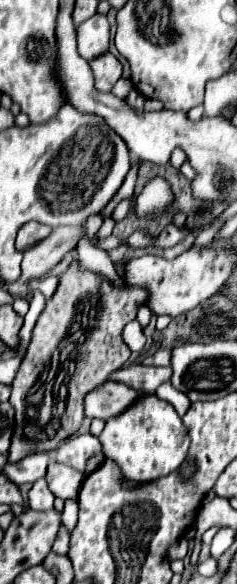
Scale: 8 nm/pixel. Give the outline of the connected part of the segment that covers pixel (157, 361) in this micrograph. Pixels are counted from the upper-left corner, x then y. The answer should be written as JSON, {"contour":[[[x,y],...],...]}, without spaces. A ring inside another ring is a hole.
{"contour":[[[160,348],[156,354],[146,356],[146,358],[142,360],[142,364],[144,364],[144,366],[168,366],[168,364],[170,364],[170,350]]]}

